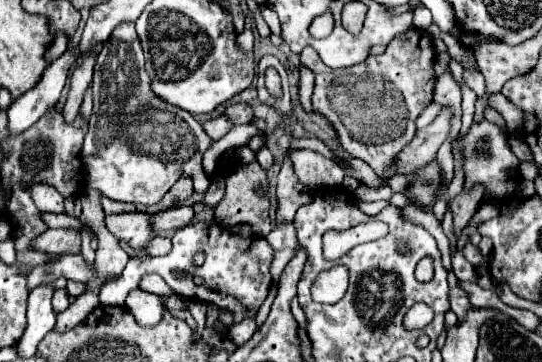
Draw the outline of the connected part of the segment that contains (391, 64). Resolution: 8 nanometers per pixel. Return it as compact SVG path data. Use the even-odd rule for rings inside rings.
M410 27L396 35L382 55L370 55L354 67L332 69L322 65L318 53L308 45L300 53L306 67L316 73L312 105L326 115L336 127L340 145L352 155L366 161L374 173L386 173L396 165L398 153L414 139L416 117L432 103L436 83L436 49L428 31Z

